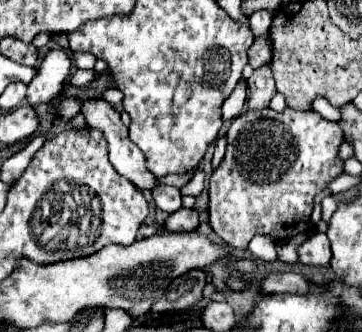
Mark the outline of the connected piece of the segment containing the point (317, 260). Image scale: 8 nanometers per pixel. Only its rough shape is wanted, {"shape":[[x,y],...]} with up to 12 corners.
{"shape":[[310,236],[298,250],[300,262],[326,266],[332,258],[328,236]]}

